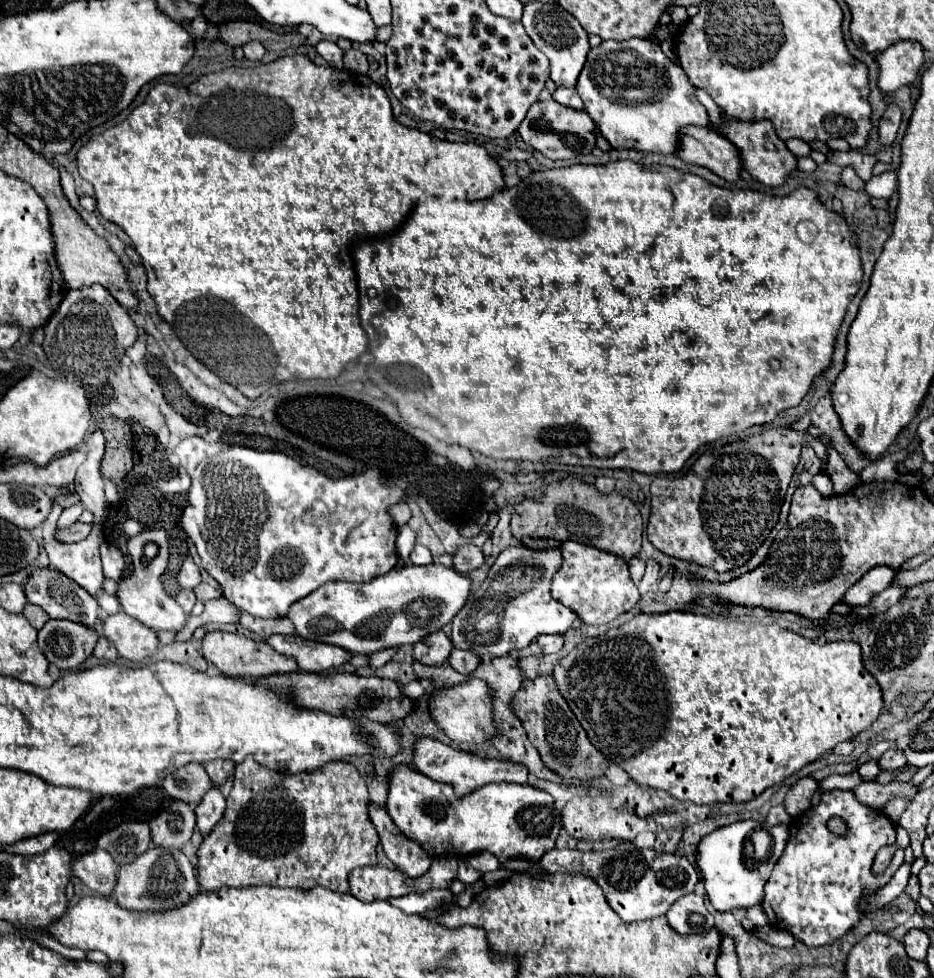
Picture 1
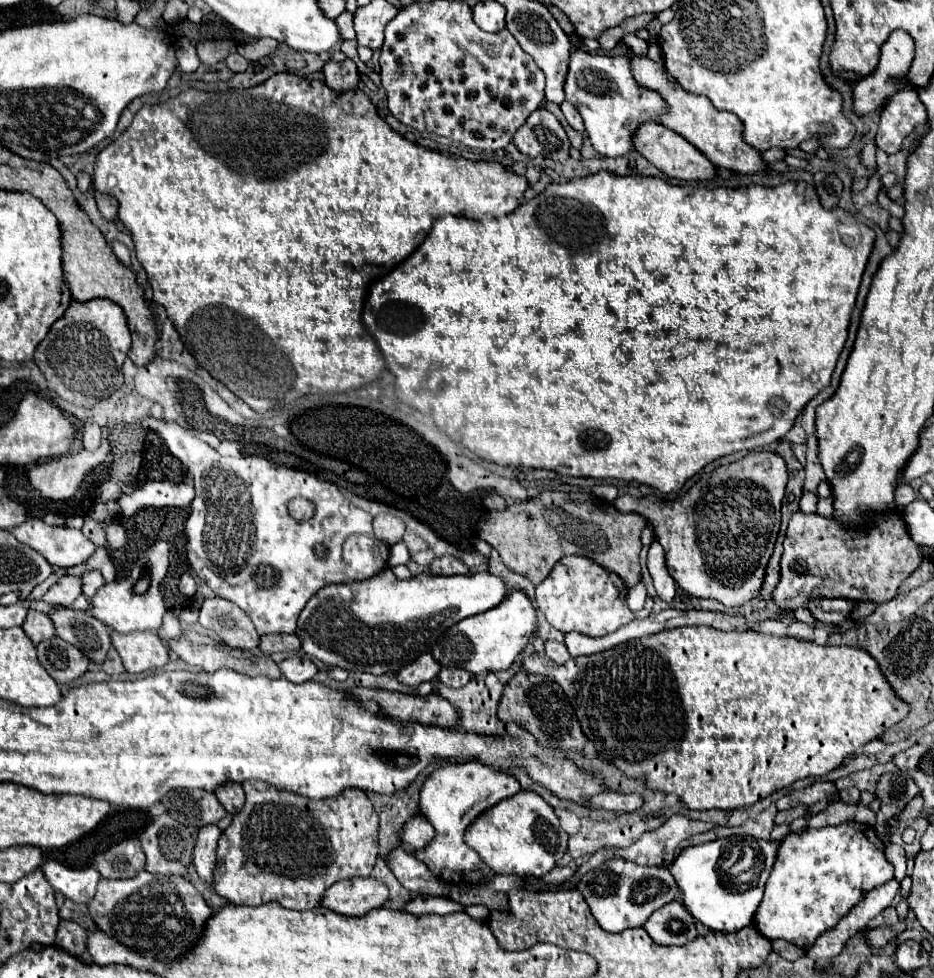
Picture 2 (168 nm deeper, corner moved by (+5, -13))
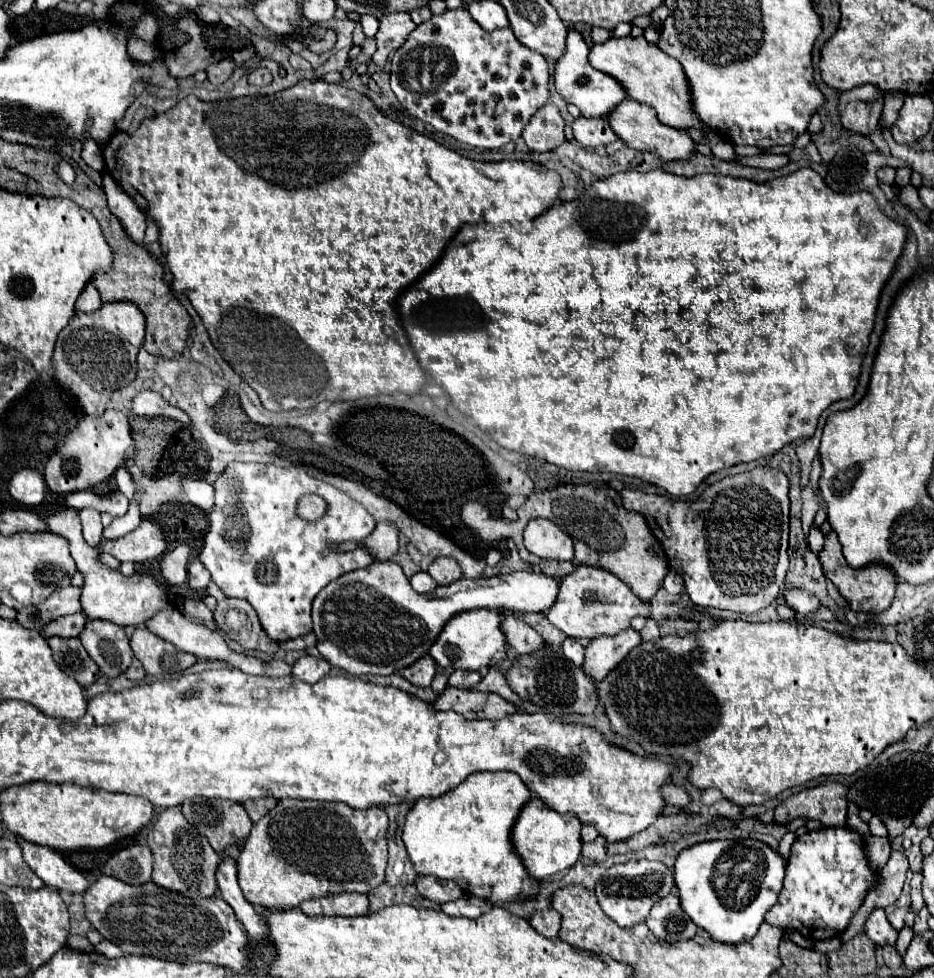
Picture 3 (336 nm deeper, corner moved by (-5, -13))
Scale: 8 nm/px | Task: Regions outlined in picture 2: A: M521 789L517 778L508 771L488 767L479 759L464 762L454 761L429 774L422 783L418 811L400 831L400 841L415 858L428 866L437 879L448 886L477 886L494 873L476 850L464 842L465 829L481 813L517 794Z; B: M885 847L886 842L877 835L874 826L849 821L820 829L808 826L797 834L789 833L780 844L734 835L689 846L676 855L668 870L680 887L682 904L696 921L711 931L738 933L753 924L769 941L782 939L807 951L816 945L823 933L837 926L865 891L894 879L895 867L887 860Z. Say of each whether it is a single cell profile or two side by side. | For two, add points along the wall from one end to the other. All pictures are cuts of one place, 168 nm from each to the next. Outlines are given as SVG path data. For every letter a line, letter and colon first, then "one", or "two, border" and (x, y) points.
A: two, border (418, 810), (433, 826), (435, 835), (425, 847), (414, 853)
B: two, border (779, 844), (775, 861), (764, 885), (762, 897), (751, 920), (753, 923)

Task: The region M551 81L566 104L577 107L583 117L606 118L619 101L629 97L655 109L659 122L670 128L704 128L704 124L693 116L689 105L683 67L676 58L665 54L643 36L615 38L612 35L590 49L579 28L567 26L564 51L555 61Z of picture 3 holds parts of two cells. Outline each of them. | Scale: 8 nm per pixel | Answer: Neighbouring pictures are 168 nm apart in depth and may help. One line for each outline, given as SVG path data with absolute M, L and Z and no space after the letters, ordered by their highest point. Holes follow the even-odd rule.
M567 26L563 54L555 61L555 69L551 81L555 90L561 94L567 105L574 105L587 118L606 118L619 101L628 98L628 94L620 89L620 84L605 73L599 73L588 62L590 48L585 43L579 28Z
M612 35L605 42L595 43L589 51L588 62L599 73L614 78L629 98L655 109L656 117L662 124L682 130L690 127L704 128L704 124L693 116L692 106L689 105L688 83L683 67L676 58L665 54L656 44L651 44L643 36L615 38Z

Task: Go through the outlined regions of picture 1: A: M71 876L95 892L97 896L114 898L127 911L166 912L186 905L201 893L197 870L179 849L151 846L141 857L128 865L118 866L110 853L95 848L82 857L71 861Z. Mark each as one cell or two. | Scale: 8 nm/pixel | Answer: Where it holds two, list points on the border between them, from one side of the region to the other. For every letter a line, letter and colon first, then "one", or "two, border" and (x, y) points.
A: two, border (119, 866), (116, 871), (112, 896)

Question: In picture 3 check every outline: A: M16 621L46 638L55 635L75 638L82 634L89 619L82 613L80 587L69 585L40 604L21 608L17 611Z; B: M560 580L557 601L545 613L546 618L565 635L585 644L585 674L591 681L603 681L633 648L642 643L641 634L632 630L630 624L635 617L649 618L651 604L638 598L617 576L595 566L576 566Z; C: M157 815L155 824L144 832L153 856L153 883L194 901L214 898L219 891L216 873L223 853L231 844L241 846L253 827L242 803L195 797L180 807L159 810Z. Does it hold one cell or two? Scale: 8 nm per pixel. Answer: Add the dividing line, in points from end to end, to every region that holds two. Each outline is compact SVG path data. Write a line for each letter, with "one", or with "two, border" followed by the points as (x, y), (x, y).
A: two, border (81, 612), (71, 612), (56, 617), (42, 632)
B: two, border (629, 626), (613, 635), (597, 636), (585, 644)
C: two, border (180, 807), (180, 812), (206, 837), (208, 843), (222, 856)

